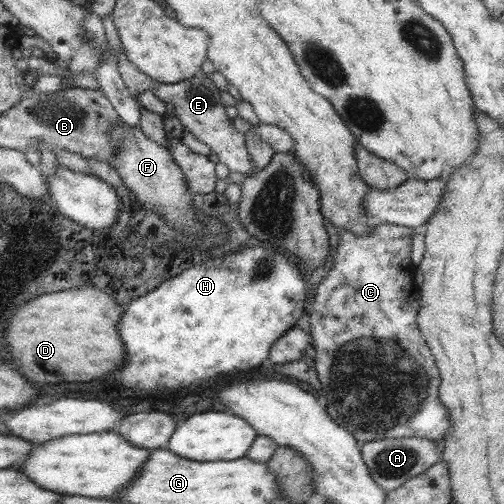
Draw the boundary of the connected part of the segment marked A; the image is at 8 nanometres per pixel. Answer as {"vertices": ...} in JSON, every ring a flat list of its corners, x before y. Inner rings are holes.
{"vertices":[[383,438,363,442,361,454,364,455,365,467,371,472,372,478,388,492,400,488,405,481,436,465,443,454,443,448,443,442,433,442,429,438]]}

